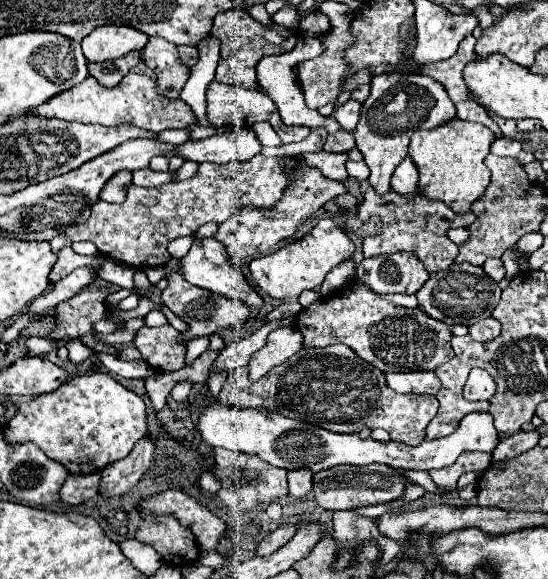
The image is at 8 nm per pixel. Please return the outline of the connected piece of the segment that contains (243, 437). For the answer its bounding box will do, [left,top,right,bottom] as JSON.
[198,377,498,473]

